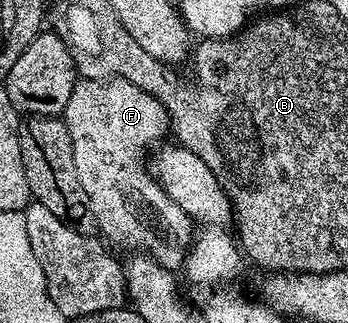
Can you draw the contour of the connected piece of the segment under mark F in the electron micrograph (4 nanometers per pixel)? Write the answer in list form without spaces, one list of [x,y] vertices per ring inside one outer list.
[[[121,77],[103,81],[81,79],[71,91],[71,99],[67,99],[63,120],[71,135],[75,171],[79,171],[79,183],[83,183],[83,191],[87,191],[91,199],[100,236],[110,237],[121,245],[130,245],[130,250],[154,257],[165,269],[180,270],[193,243],[195,221],[183,211],[183,207],[179,207],[179,203],[165,194],[165,188],[147,168],[147,157],[145,161],[145,149],[160,146],[164,142],[161,140],[170,136],[171,118],[165,104]]]

